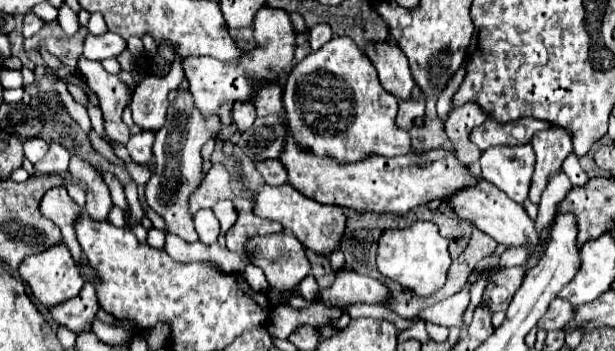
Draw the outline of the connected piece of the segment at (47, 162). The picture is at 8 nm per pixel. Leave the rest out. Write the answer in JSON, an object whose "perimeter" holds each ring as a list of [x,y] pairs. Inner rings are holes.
{"perimeter":[[[53,143],[53,145],[49,145],[47,155],[35,165],[35,171],[65,175],[69,169],[69,157],[71,157],[71,153],[61,143]]]}

